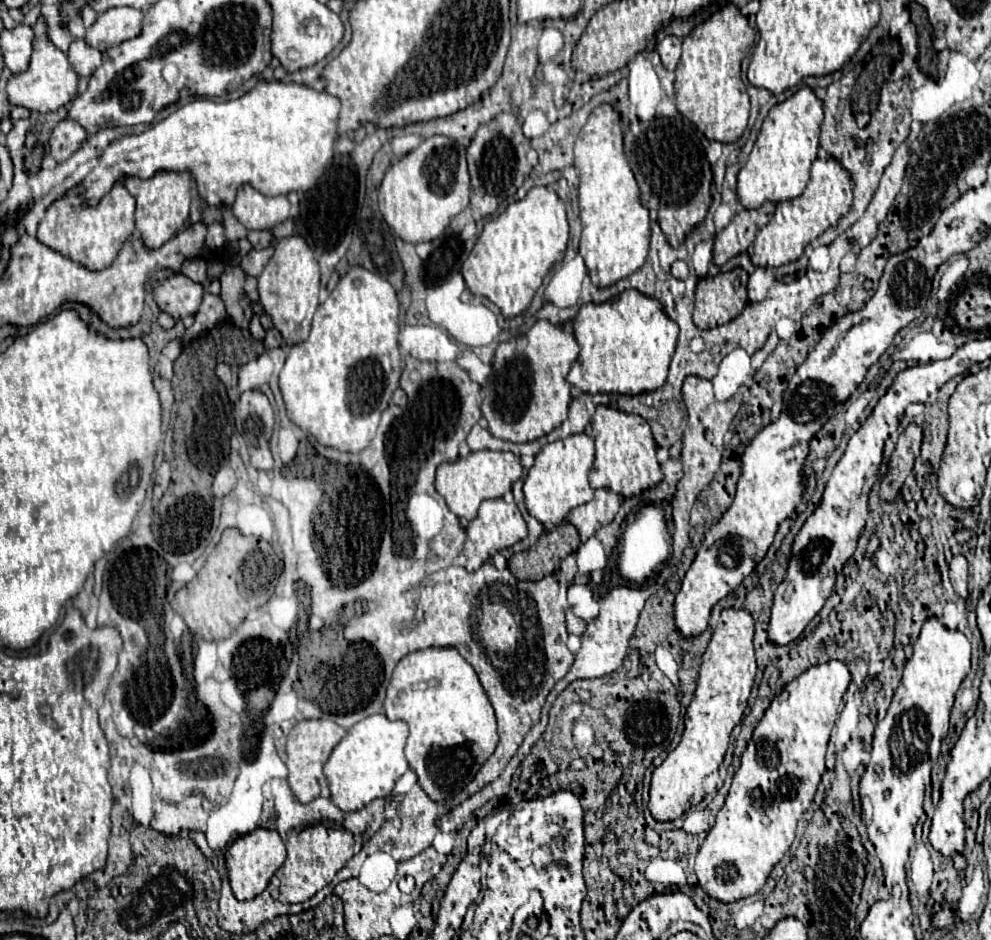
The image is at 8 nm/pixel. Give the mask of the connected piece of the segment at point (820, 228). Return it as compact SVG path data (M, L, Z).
M816 159L810 169L810 181L804 193L796 199L776 205L774 217L764 225L752 245L750 259L756 267L780 267L790 261L796 261L806 245L820 237L828 227L836 225L852 207L852 185L848 173L834 159L820 161Z

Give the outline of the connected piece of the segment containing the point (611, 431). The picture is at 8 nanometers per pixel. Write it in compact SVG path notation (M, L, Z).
M598 407L592 417L592 437L596 441L596 461L590 471L592 489L604 487L630 499L660 483L662 471L656 461L658 445L650 433L650 425L640 415L628 415L612 407Z

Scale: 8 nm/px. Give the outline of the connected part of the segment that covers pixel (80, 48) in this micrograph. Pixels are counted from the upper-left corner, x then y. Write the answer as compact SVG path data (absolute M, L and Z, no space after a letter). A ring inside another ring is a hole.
M76 39L72 45L70 45L70 51L68 51L68 61L70 61L70 67L76 71L78 77L86 77L86 75L92 75L98 67L100 67L100 51L88 47L84 43L84 39Z

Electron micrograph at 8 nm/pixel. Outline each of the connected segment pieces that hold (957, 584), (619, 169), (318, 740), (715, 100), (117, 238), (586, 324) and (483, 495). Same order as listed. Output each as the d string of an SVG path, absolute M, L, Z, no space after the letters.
M954 555L950 561L950 581L960 597L968 597L966 581L968 581L968 561L964 555Z
M610 105L596 107L582 127L574 145L574 167L580 179L580 255L584 257L592 285L604 289L636 273L646 263L650 243L648 209L640 203L636 179L624 157L620 115Z
M306 719L300 721L288 735L288 743L286 743L286 767L288 767L288 783L290 789L294 791L296 799L300 803L310 803L316 797L322 795L322 785L324 785L324 777L322 777L322 767L328 761L332 749L344 739L346 731L332 723L332 721L322 721L322 719Z
M726 5L698 25L682 43L682 59L676 67L676 107L706 139L734 143L748 123L748 93L740 79L740 63L754 43L754 29L736 5Z
M116 183L96 207L84 207L82 187L72 187L62 199L54 201L38 225L38 239L56 253L76 261L90 271L102 271L118 255L124 241L134 231L134 197L122 183Z
M628 289L608 303L582 305L574 319L574 337L580 345L580 355L566 377L572 387L590 395L640 395L664 385L678 327L656 299Z
M476 451L468 453L464 459L452 463L442 463L436 471L436 491L444 497L448 509L460 517L472 521L478 513L478 507L486 499L498 499L512 491L512 485L522 477L520 459L508 451Z

